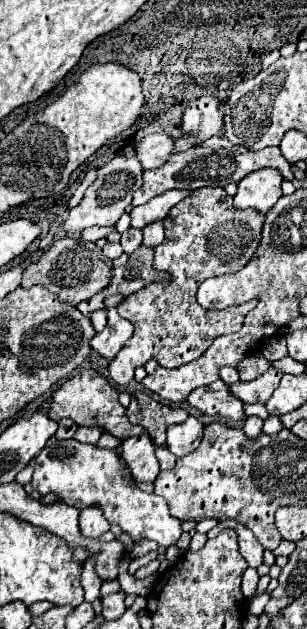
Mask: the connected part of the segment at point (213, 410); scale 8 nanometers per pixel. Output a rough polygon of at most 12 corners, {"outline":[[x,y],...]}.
{"outline":[[222,379],[188,403],[218,421],[246,421],[244,403]]}

